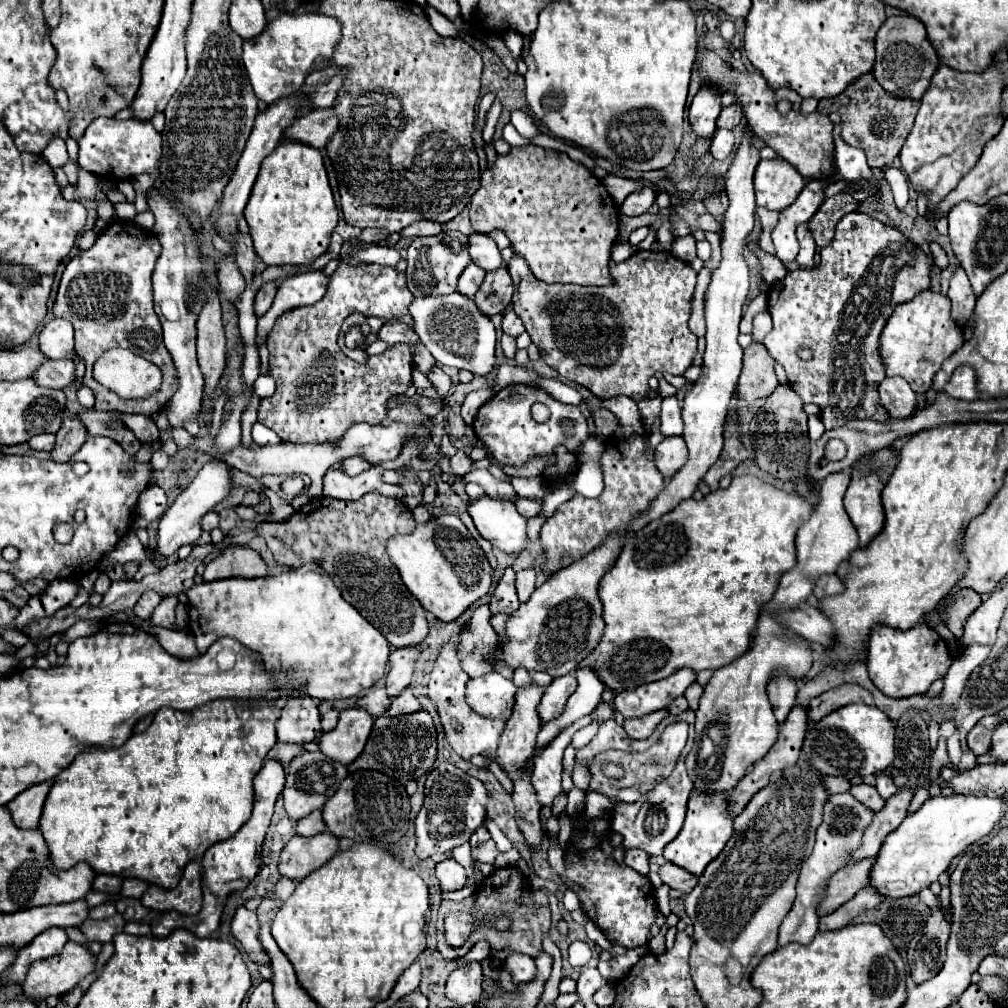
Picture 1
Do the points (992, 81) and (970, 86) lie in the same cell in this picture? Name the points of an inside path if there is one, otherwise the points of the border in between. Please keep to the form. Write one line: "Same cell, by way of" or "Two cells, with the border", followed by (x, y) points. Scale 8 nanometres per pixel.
Same cell, by way of (980, 82)

